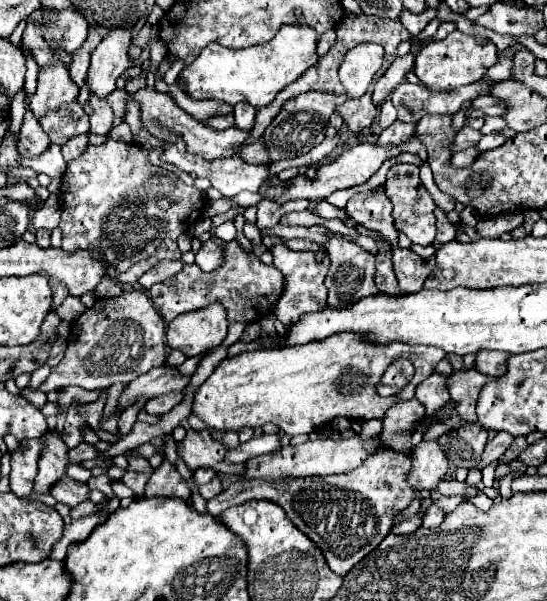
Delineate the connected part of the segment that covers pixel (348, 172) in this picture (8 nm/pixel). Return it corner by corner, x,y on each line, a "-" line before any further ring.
411,135
405,143
399,143
399,145
377,145
377,143
359,143
355,145
353,149
341,153
335,161
329,161
329,163
323,163
319,169
317,169
317,175
313,179
309,179
307,175
295,175
291,179
291,189
287,193
283,193
281,197
277,197
275,201
277,203
287,203
291,199
311,199
311,201
317,201
317,199
325,199
329,197
333,191
337,189
347,189
347,187
353,187
353,185
361,185
365,183
371,175
375,175
379,171
379,167
385,163
385,159
391,159
391,157
397,157
399,153
413,153
413,155
419,155
421,161
427,159
427,151
425,147
421,145
421,141

